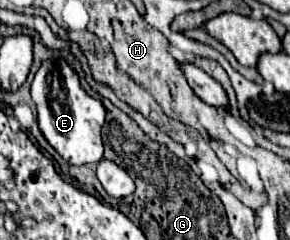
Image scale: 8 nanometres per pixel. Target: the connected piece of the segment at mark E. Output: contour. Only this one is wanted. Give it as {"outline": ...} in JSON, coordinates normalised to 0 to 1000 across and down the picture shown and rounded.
{"outline":[[[166,246],[124,296],[110,338],[110,413],[131,454],[131,521],[159,588],[241,688],[338,679],[352,663],[352,521],[366,496],[359,438],[310,404],[269,338],[262,296],[221,246]]]}

